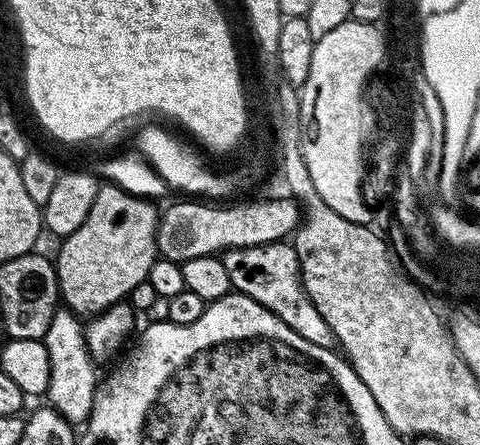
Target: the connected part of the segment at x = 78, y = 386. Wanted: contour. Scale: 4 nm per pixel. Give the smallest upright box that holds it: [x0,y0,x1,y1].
[43,307,97,424]

